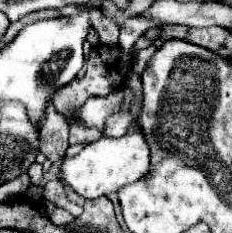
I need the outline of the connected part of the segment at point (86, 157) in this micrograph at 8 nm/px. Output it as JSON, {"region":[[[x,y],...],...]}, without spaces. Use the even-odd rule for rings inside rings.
{"region":[[[131,130],[121,138],[99,138],[97,142],[85,146],[77,156],[63,158],[57,170],[57,178],[85,200],[93,200],[117,192],[119,188],[143,178],[147,170],[149,170],[147,142],[143,142],[143,136],[139,132]]]}

